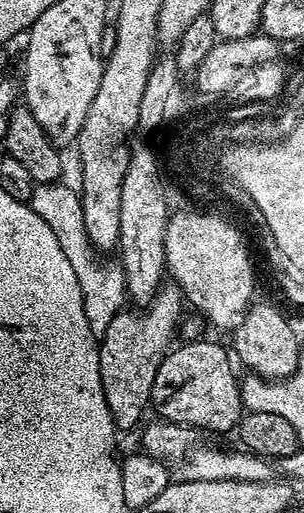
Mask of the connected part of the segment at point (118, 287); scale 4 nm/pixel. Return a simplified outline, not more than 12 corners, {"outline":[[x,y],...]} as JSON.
{"outline":[[41,182],[30,207],[57,236],[96,336],[125,306],[123,272],[98,262],[80,191]]}

